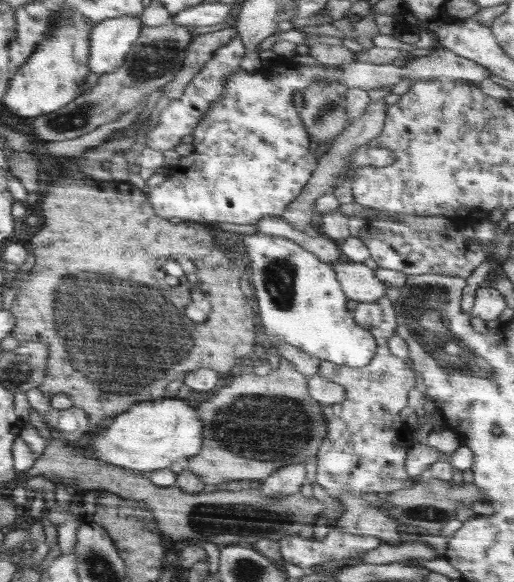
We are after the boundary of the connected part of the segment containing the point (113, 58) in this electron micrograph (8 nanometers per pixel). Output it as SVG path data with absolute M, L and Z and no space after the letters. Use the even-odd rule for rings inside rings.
M123 16L95 23L90 30L88 70L98 76L116 70L129 54L142 26L140 16Z

